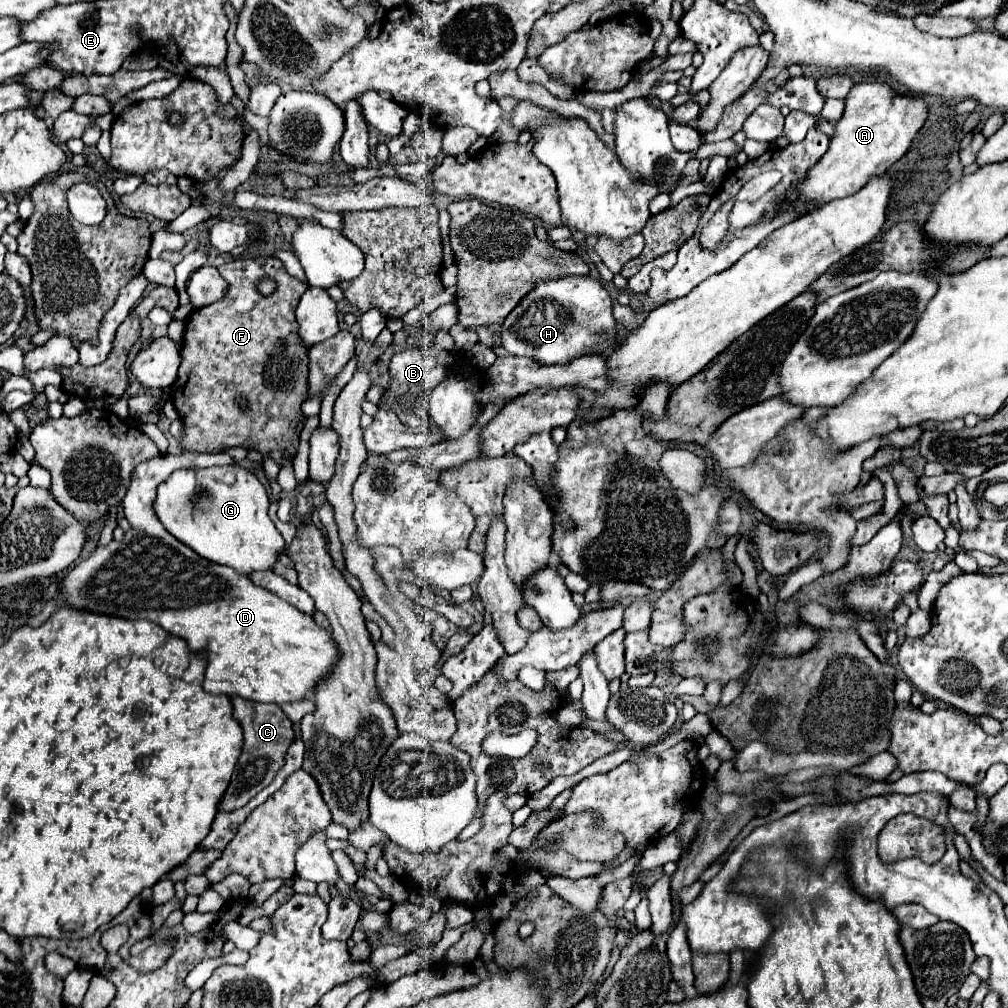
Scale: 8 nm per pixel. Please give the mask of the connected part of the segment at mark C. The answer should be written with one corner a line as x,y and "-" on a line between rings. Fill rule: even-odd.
233,697
233,717
243,727
243,749
239,755
239,761
235,765
235,771
231,775
229,787
223,793
223,799
219,801
219,811
235,811
249,803
263,787
267,787
275,773
283,767
285,753
289,745
293,743
293,723
289,717
281,711
279,705
267,705
267,703
255,703
247,701
243,697

